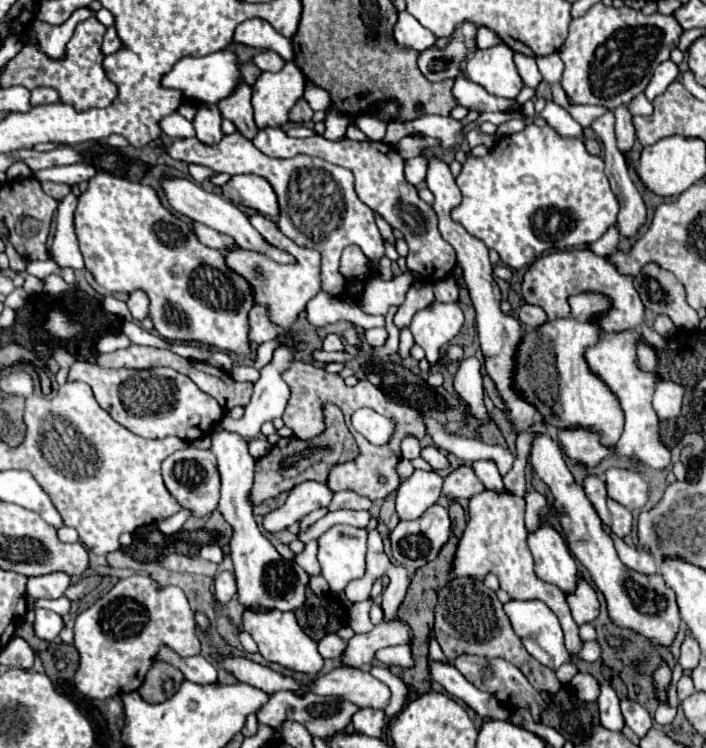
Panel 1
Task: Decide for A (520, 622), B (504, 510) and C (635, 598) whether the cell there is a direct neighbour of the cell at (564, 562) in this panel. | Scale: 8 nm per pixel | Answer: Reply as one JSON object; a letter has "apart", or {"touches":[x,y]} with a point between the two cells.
{"A":"apart","B":{"touches":[536,573]},"C":{"touches":[571,552]}}

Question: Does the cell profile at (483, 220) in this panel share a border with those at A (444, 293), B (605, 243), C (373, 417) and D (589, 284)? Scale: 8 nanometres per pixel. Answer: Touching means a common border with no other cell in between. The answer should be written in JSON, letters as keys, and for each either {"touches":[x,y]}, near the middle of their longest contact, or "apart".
{"A":"apart","B":{"touches":[601,236]},"C":"apart","D":{"touches":[555,251]}}

